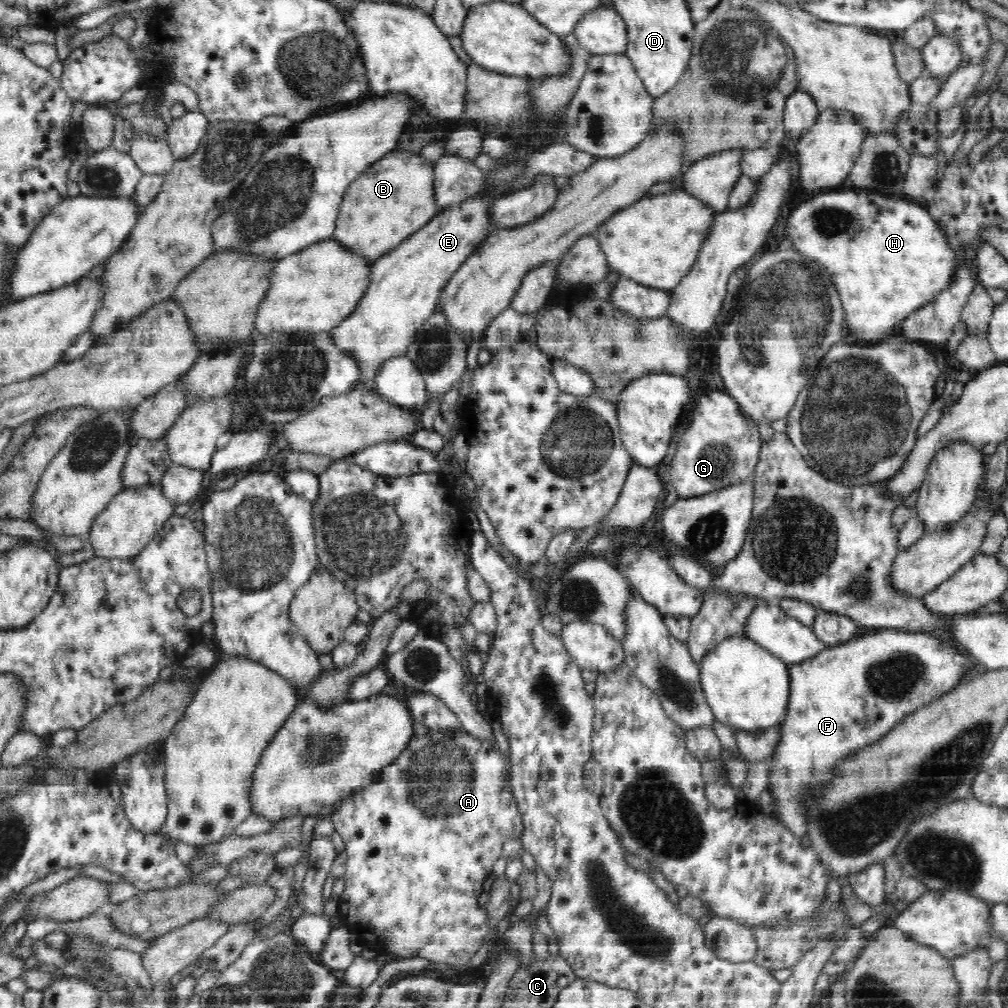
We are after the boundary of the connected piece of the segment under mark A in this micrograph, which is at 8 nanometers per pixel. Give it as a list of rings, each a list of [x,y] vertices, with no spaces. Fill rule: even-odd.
[[[430,729],[428,735],[416,736],[416,748],[412,748],[412,756],[408,756],[408,760],[404,756],[400,756],[400,764],[392,764],[392,768],[388,768],[388,772],[384,772],[384,780],[380,780],[380,784],[376,784],[376,788],[368,788],[368,792],[362,792],[360,796],[352,796],[352,800],[348,800],[348,804],[344,804],[344,808],[340,808],[340,816],[336,816],[333,825],[335,830],[342,837],[345,843],[345,854],[348,857],[346,860],[346,872],[344,874],[345,889],[338,901],[338,913],[341,917],[342,924],[351,932],[355,941],[360,942],[366,950],[367,954],[375,955],[375,950],[392,950],[394,954],[398,954],[398,958],[414,958],[420,956],[420,958],[426,958],[432,963],[442,964],[444,967],[457,967],[470,965],[470,958],[480,950],[482,944],[484,944],[484,938],[488,935],[488,925],[486,925],[486,909],[478,905],[478,897],[484,891],[482,884],[486,882],[486,879],[492,874],[493,866],[495,862],[500,858],[503,849],[503,844],[506,840],[519,839],[523,835],[523,820],[520,814],[520,809],[517,807],[515,798],[513,797],[511,787],[508,787],[509,783],[509,771],[508,762],[506,756],[502,753],[502,750],[498,745],[490,743],[488,739],[478,739],[471,736],[468,732],[462,730],[457,737],[450,737],[446,733],[439,733],[437,730]]]

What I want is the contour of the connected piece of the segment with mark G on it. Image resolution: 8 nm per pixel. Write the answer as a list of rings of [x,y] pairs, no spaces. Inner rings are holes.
[[[720,386],[720,390],[710,390],[710,394],[700,396],[698,404],[693,410],[692,420],[682,426],[673,446],[672,462],[670,464],[670,480],[672,488],[676,490],[674,498],[690,499],[722,490],[731,484],[744,482],[752,478],[755,466],[759,462],[759,452],[764,440],[759,433],[759,423],[743,413],[740,405]]]

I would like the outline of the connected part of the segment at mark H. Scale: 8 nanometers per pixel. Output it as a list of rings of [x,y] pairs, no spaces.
[[[847,186],[802,200],[789,213],[784,234],[792,240],[796,252],[822,264],[831,273],[853,334],[844,342],[852,344],[878,340],[878,334],[902,323],[908,315],[935,300],[940,292],[948,290],[958,274],[958,256],[948,245],[947,234],[920,201],[892,199]]]

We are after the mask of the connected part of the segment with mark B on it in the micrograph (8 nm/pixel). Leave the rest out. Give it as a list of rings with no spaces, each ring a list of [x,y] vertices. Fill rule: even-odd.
[[[398,150],[388,152],[382,160],[368,168],[350,187],[347,187],[340,204],[333,239],[351,254],[356,254],[366,263],[374,264],[375,260],[390,254],[406,243],[411,236],[420,232],[438,212],[433,194],[434,168],[420,153]]]

